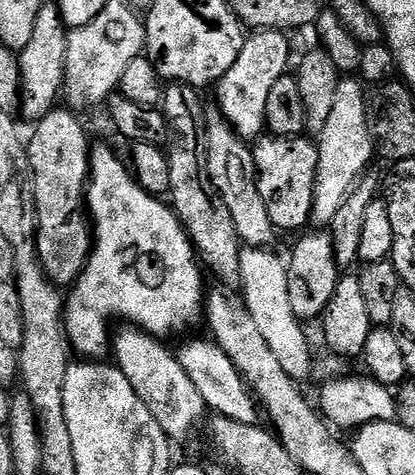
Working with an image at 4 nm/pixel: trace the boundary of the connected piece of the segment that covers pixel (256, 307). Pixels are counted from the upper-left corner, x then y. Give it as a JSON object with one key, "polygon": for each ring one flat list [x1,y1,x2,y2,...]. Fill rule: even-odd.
{"polygon":[[244,247,241,253,241,298,243,304,249,309,249,317,257,324,264,341,269,345,269,349,277,357,277,362,285,368,285,373,297,381,304,381,313,375,313,359,311,363,311,343,307,340,307,335,303,332,304,324,293,313,293,305,289,301,289,277,287,276,287,263,279,260,274,255,274,250,261,247]]}

